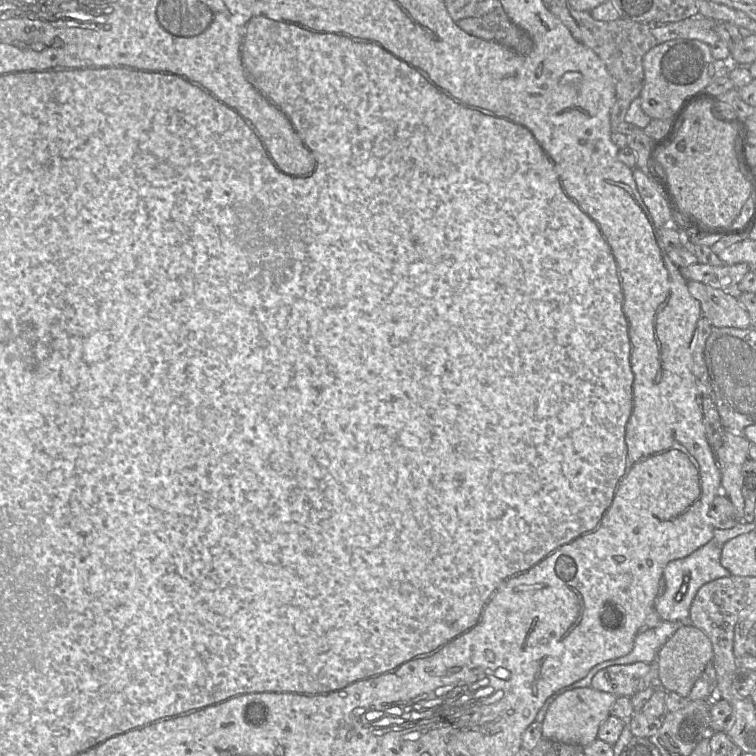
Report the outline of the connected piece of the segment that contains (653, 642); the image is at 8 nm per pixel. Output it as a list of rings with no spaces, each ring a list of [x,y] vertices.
[[[661,621],[660,624],[652,629],[641,630],[635,638],[635,643],[632,651],[626,656],[608,660],[594,666],[589,673],[581,680],[564,688],[560,694],[575,688],[591,688],[593,677],[600,670],[612,665],[628,665],[636,662],[644,662],[647,664],[654,664],[660,648],[667,642],[667,640],[688,621]]]

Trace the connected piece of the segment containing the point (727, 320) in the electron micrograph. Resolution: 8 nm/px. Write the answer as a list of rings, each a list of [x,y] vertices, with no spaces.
[[[687,281],[687,288],[690,294],[699,302],[702,316],[709,320],[712,327],[750,327],[750,316],[739,302],[738,295],[734,291],[723,291],[697,281]]]

